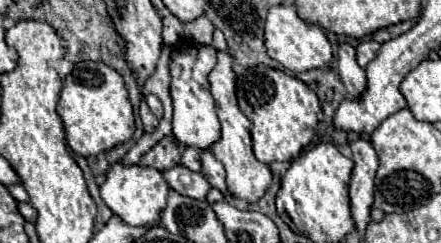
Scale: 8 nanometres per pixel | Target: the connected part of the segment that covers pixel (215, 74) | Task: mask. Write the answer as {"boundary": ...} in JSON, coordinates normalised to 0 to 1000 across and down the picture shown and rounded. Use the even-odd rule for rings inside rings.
{"boundary":[[[488,206],[488,222],[492,222],[492,263],[474,296],[469,329],[474,329],[478,395],[488,412],[492,477],[501,502],[501,568],[492,593],[483,593],[478,626],[497,667],[506,667],[506,683],[515,700],[515,765],[519,765],[519,790],[528,798],[528,815],[542,815],[556,831],[583,831],[615,757],[615,700],[605,675],[596,675],[578,650],[574,609],[569,609],[565,486],[542,453],[537,395],[533,395],[533,296],[528,296],[533,239],[519,206]]]}

